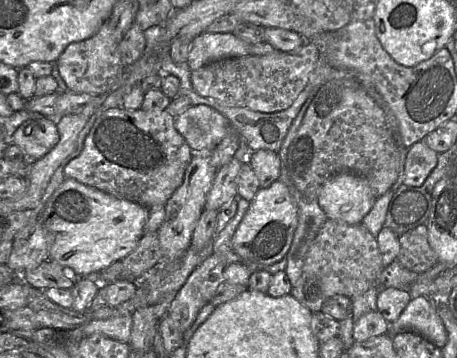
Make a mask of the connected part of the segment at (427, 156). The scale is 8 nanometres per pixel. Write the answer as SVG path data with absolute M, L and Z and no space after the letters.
M423 140L414 143L407 152L403 184L421 186L436 167L438 155Z

